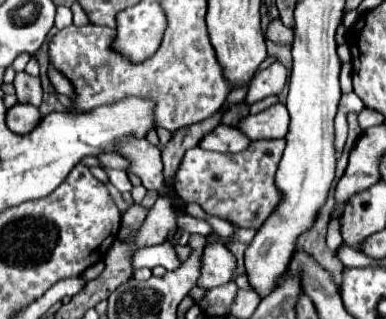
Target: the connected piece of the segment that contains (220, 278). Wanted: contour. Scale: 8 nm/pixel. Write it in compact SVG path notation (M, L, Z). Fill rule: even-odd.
M213 243L205 247L201 255L201 275L197 279L197 287L213 289L229 283L233 279L233 269L235 269L233 253L227 251L225 245Z

